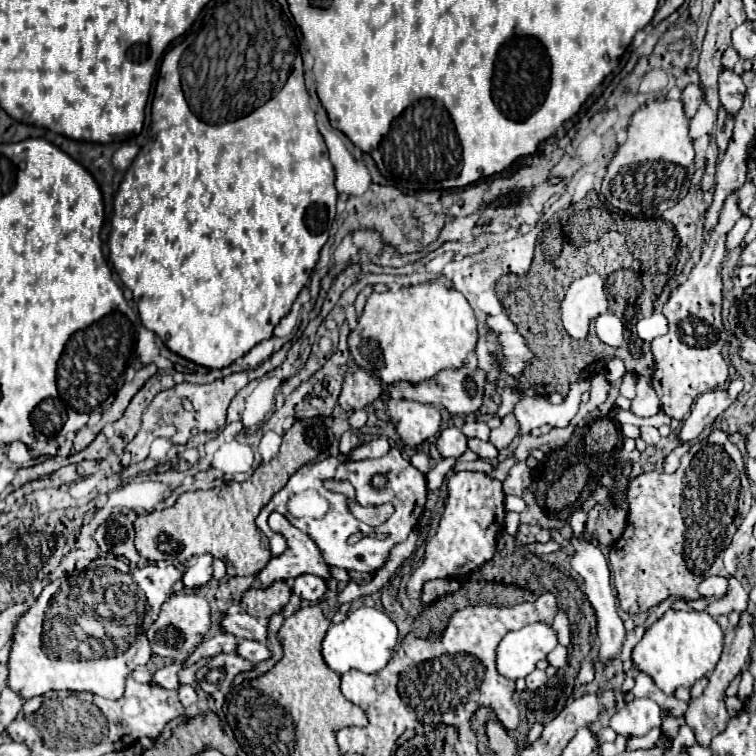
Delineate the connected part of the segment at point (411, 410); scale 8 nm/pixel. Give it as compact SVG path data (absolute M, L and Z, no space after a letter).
M385 398L385 412L395 424L397 436L413 450L429 442L441 430L441 412L431 404Z

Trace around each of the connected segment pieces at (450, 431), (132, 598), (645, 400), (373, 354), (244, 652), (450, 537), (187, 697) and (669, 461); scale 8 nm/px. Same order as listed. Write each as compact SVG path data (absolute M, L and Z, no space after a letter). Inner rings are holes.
M455 426L445 428L437 440L437 448L443 458L459 458L467 452L467 438Z
M155 564L155 566L145 566L145 568L133 568L133 572L129 574L123 574L115 568L87 568L87 570L75 570L71 572L69 576L65 578L59 578L55 582L51 582L49 586L43 588L41 596L37 598L37 602L29 608L27 614L23 614L17 624L15 624L15 632L13 632L13 648L11 648L11 658L9 658L9 686L19 692L25 700L33 698L33 696L43 696L51 690L71 690L71 692L91 692L91 694L97 694L97 696L103 696L103 698L111 698L111 700L119 700L119 696L123 696L123 690L125 690L125 680L131 676L131 672L137 668L137 666L145 666L153 652L151 652L151 646L149 646L149 640L145 636L147 628L157 620L159 616L159 610L161 610L161 604L171 596L173 592L173 584L181 580L181 570L177 570L175 566L167 566L167 564ZM83 612L83 628L79 626L77 618L81 616Z
M641 376L637 380L637 396L631 402L631 412L641 418L649 418L649 416L655 416L661 412L661 402L659 402L655 390L651 388L649 376Z
M441 282L387 290L383 294L373 292L357 328L349 334L351 356L383 384L397 384L399 380L419 384L445 368L459 370L465 358L475 352L475 346L477 322L471 306L459 292L445 288Z
M239 640L239 646L237 646L237 654L247 658L249 662L253 664L259 664L267 658L271 658L271 650L267 648L267 644L263 642L257 642L257 640Z
M459 472L449 478L447 488L449 488L449 496L445 502L445 512L441 516L439 528L437 528L435 536L427 542L423 564L411 574L411 578L407 582L407 594L411 600L421 594L421 588L427 580L467 576L473 570L477 570L479 566L483 566L485 562L489 562L497 552L497 540L505 526L505 494L501 490L501 482L491 480L487 474L481 474L481 472Z
M179 686L179 700L183 706L197 704L197 694L195 694L193 686Z
M681 444L681 446L677 446L677 448L665 458L665 472L667 472L667 474L675 472L675 470L679 468L679 460L681 460L681 456L687 454L687 452L689 452L689 444Z

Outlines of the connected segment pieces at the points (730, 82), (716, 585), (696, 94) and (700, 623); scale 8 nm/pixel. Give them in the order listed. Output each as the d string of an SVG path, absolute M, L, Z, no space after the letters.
M723 70L719 76L719 98L721 98L721 106L725 108L725 112L735 116L739 108L743 106L743 96L745 96L745 84L741 76L729 70Z
M711 576L711 578L705 578L701 584L699 584L699 594L707 600L713 600L713 598L723 598L727 594L727 580L725 578L719 578L719 576Z
M689 84L685 90L683 90L683 96L681 96L683 104L685 104L685 116L687 118L693 118L695 112L699 110L699 106L705 102L705 96L703 96L703 90L699 84Z
M667 610L633 648L633 662L647 672L665 694L675 694L677 688L693 688L703 676L711 676L723 650L723 630L707 612L673 612Z

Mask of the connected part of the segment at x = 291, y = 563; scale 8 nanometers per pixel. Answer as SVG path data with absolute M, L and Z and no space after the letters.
M277 512L269 516L269 526L273 532L285 536L287 550L279 558L271 558L269 564L255 576L257 588L269 588L277 580L291 582L303 574L313 574L321 578L329 576L329 566L325 564L321 552L307 534L303 534Z

